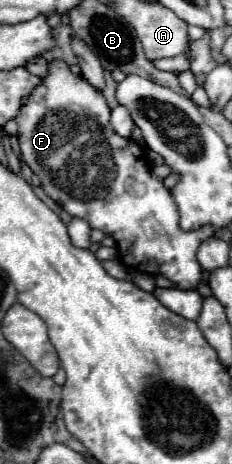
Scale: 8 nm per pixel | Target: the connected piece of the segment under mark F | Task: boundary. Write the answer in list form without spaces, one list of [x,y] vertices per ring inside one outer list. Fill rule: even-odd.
[[[60,60],[52,62],[48,72],[16,116],[18,142],[22,162],[28,162],[46,194],[70,216],[76,216],[68,224],[72,244],[90,248],[90,226],[98,228],[116,240],[122,262],[134,262],[134,268],[152,276],[160,274],[180,290],[196,290],[202,278],[196,250],[204,238],[216,234],[216,228],[182,230],[172,192],[152,174],[150,162],[142,156],[142,148],[134,140],[110,130],[110,108],[104,96],[82,76],[74,76],[68,64]],[[148,216],[150,228],[156,232],[154,238],[142,228],[142,220]]]

